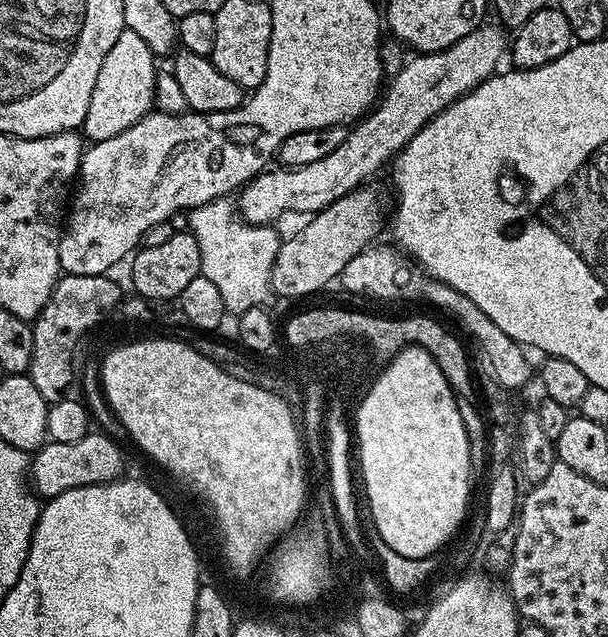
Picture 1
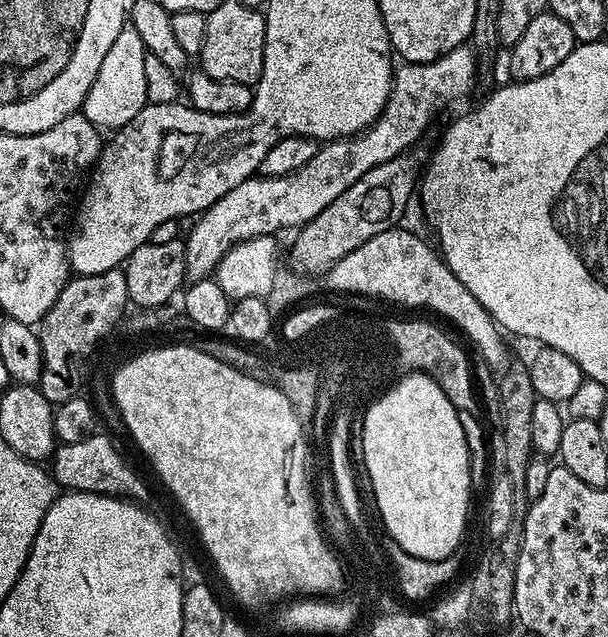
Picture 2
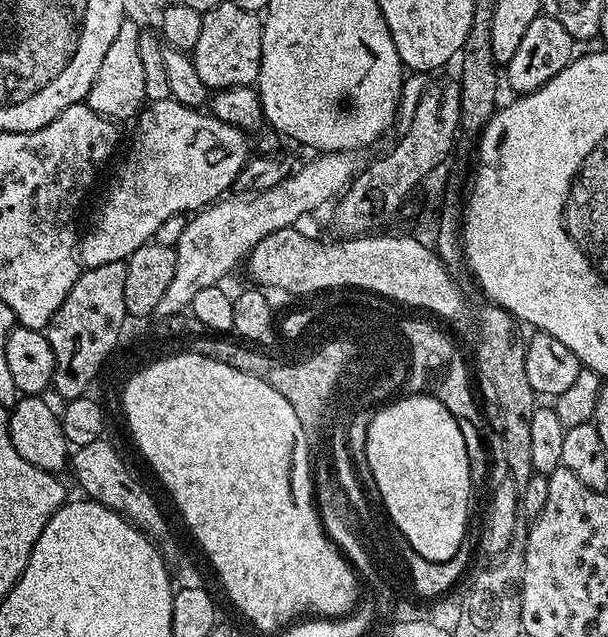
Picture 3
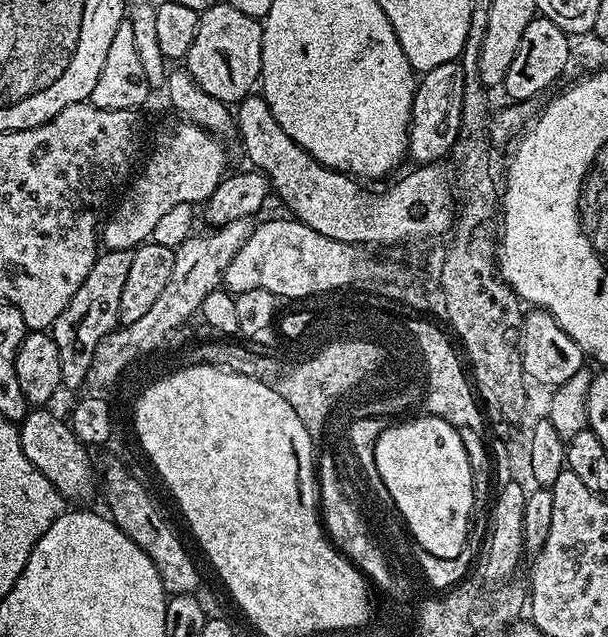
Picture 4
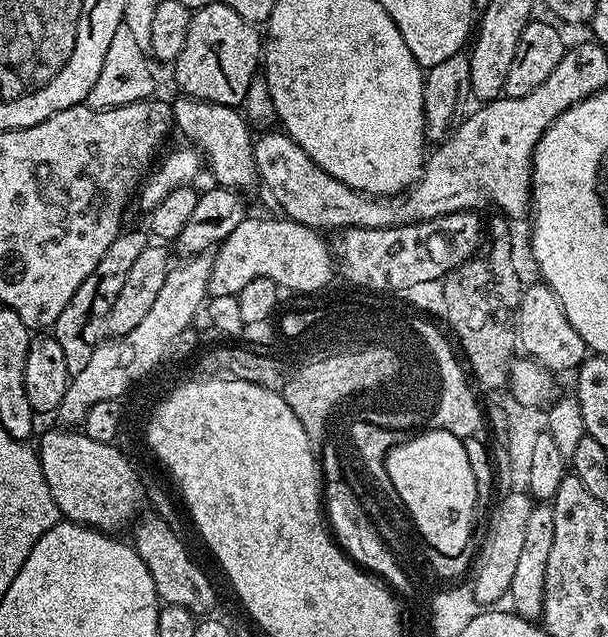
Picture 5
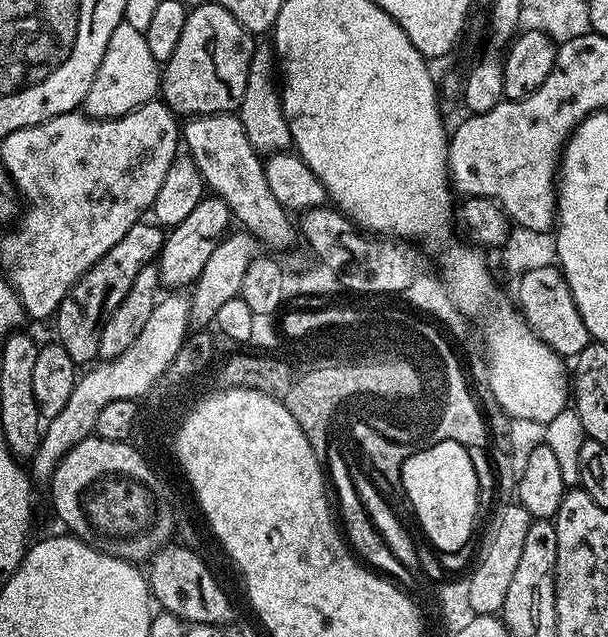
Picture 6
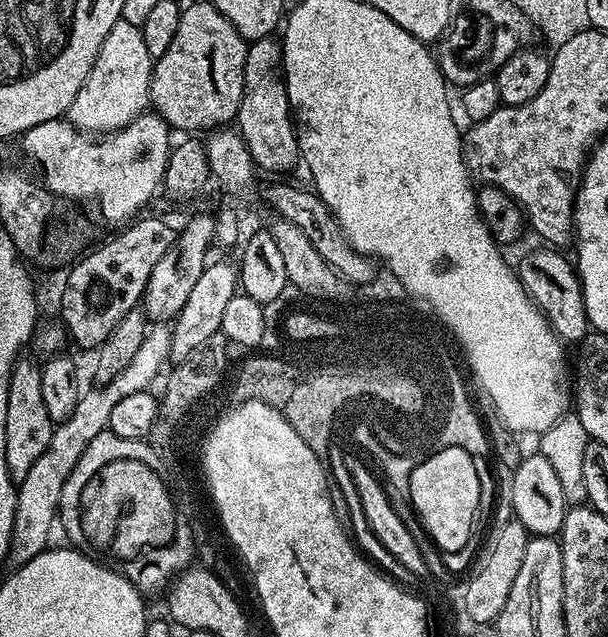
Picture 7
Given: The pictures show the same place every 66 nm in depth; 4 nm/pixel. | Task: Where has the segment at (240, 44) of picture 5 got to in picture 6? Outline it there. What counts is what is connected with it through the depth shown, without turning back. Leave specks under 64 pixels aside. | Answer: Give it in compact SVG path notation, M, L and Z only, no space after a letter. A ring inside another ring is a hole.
M201 2L191 9L186 18L186 26L178 38L178 46L174 54L162 65L159 95L165 104L180 118L214 115L216 113L235 113L242 102L242 94L246 94L246 78L254 47L253 33L247 32L219 2Z

